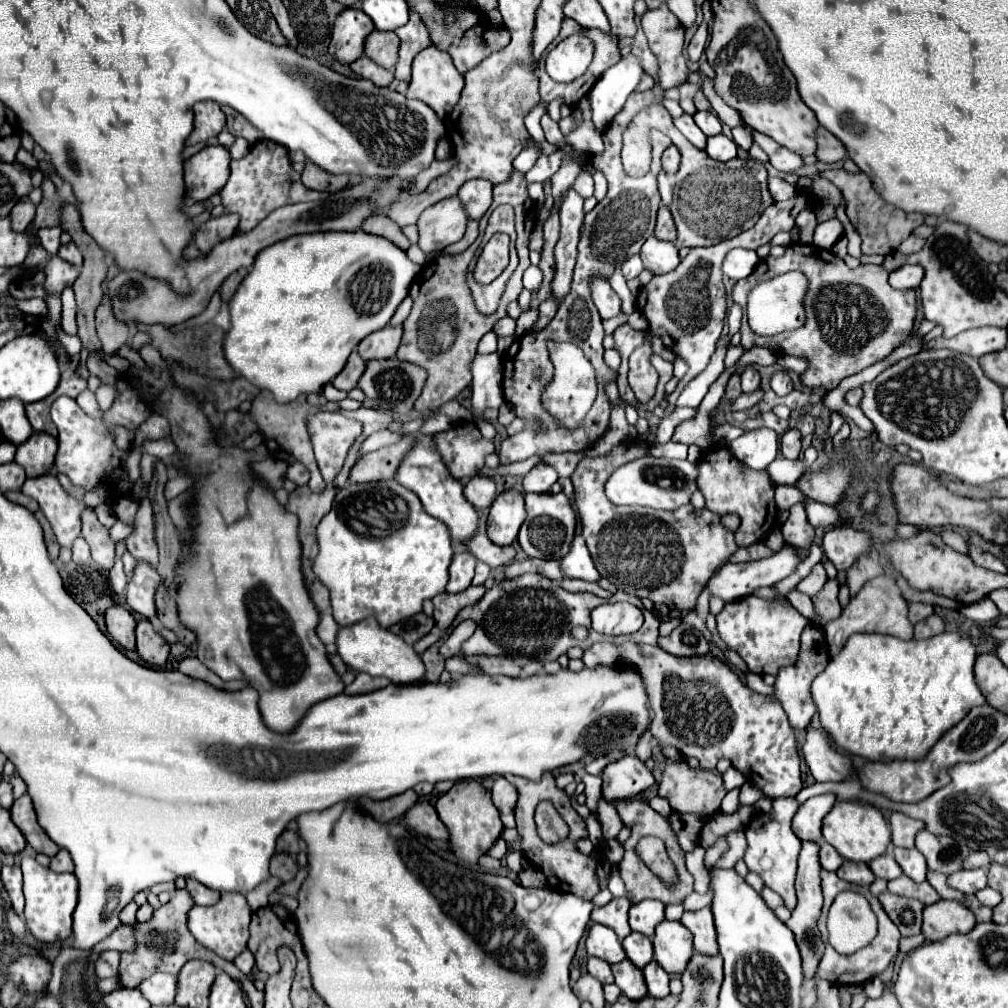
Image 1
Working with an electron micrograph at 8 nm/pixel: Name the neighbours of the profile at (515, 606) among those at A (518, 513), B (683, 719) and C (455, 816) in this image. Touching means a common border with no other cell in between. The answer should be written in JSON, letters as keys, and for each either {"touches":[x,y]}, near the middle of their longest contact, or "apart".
{"A":"apart","B":{"touches":[621,641]},"C":"apart"}

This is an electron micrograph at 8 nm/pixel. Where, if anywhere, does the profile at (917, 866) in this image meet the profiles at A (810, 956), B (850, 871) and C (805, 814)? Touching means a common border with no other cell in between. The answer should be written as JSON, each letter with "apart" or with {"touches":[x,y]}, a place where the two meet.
{"A":"apart","B":"apart","C":"apart"}

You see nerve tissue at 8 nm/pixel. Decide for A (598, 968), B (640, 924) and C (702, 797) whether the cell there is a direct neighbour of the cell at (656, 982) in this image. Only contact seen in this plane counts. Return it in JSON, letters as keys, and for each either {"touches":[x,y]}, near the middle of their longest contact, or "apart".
{"A":"apart","B":"apart","C":"apart"}

